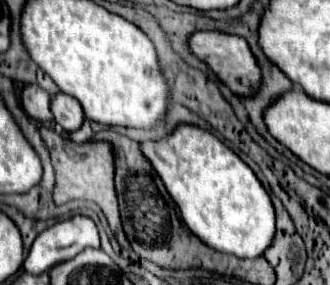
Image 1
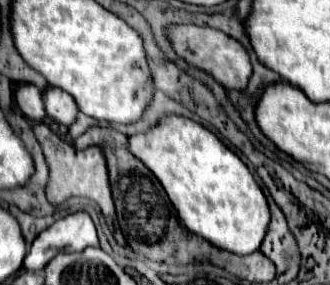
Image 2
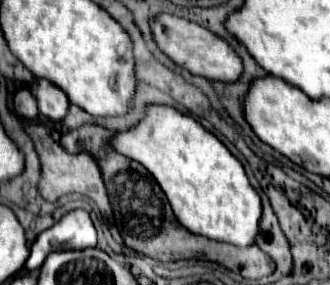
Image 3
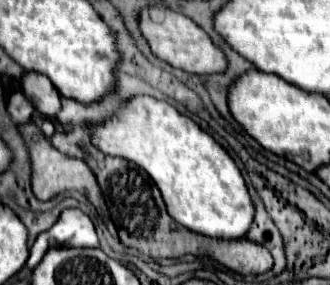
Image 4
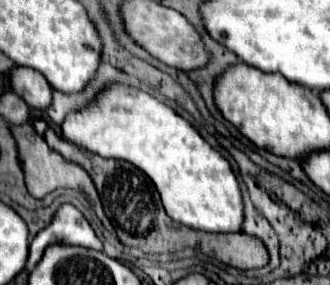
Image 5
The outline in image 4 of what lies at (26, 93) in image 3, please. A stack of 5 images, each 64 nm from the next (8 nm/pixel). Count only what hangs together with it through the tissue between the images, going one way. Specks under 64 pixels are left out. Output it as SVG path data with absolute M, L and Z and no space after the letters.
M12 92L6 100L6 110L12 116L12 122L16 122L20 126L20 124L26 124L30 120L34 106L30 104L30 100L22 92Z

